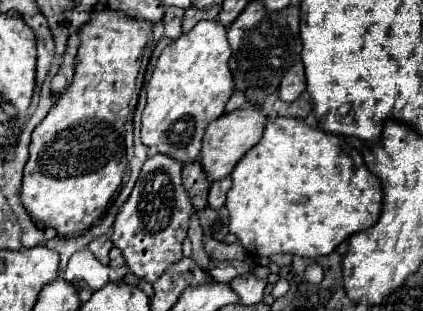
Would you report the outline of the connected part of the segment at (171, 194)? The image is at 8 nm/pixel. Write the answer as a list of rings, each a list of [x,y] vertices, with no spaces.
[[[164,154],[148,158],[130,198],[118,210],[112,226],[112,242],[122,250],[128,270],[150,284],[156,282],[168,266],[182,258],[182,240],[188,232],[192,204],[180,182],[180,172],[182,164]]]

